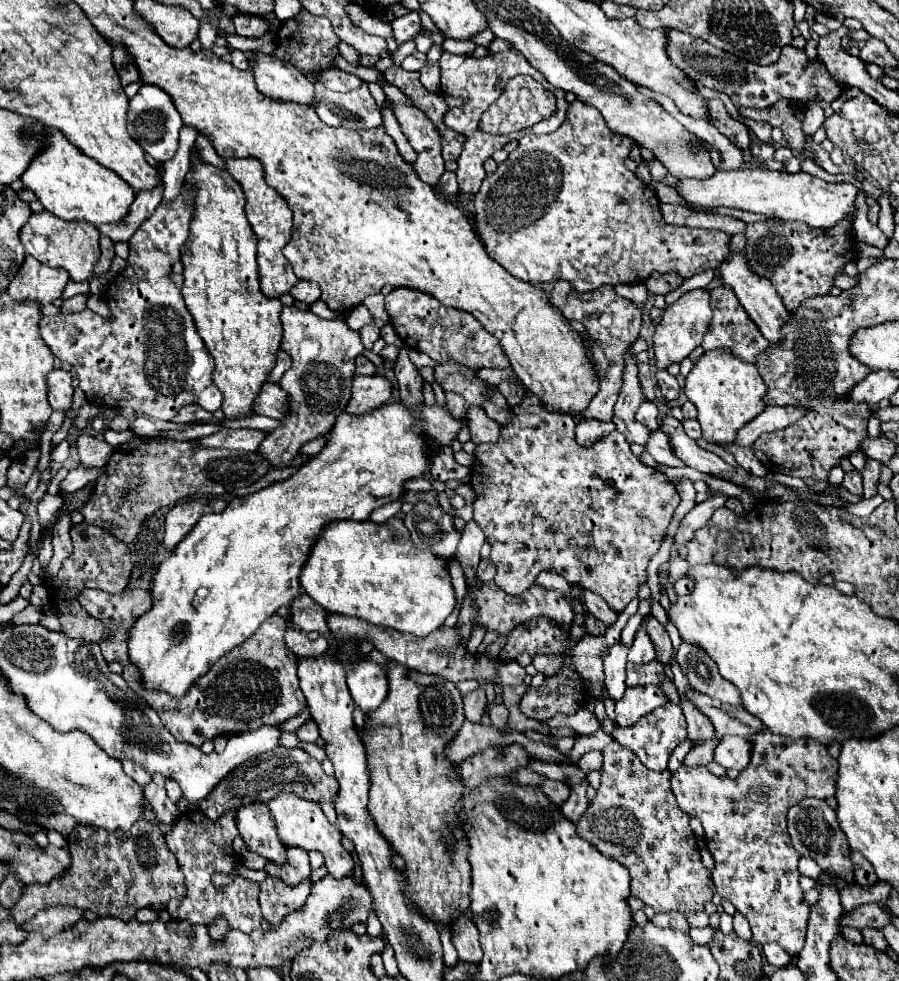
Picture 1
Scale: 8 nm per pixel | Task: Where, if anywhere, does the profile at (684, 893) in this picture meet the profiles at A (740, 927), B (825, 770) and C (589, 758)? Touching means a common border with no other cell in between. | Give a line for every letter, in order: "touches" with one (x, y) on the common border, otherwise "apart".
A: apart
B: touches (675, 798)
C: touches (602, 761)

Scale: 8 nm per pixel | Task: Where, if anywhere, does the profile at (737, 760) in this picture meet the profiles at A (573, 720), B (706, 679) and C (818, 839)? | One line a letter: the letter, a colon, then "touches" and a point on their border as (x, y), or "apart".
A: apart
B: apart
C: apart

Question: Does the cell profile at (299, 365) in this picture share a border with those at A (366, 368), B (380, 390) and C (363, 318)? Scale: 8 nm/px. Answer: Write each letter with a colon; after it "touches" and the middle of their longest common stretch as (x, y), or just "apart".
A: touches (355, 363)
B: touches (350, 393)
C: touches (349, 326)

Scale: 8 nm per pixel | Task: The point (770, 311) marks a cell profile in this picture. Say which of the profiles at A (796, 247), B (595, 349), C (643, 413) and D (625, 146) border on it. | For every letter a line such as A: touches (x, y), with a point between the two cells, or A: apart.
A: touches (768, 280)
B: apart
C: apart
D: touches (723, 260)

